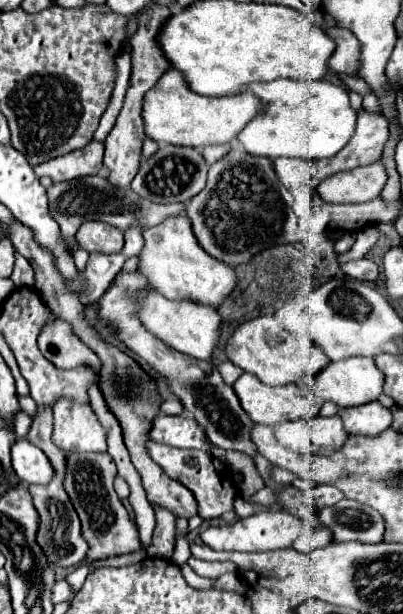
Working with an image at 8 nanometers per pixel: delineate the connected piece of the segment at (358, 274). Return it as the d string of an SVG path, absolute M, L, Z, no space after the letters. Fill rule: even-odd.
M362 258L362 260L356 260L356 262L346 262L342 264L342 272L350 278L358 278L358 280L368 280L368 282L376 282L380 270L378 270L378 264L368 260L368 258Z

